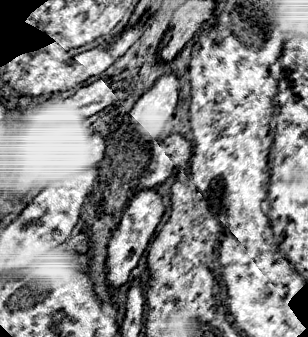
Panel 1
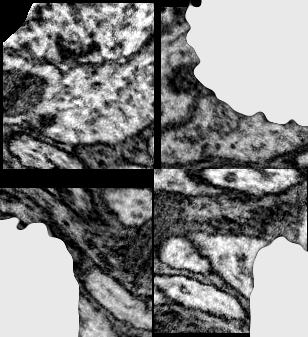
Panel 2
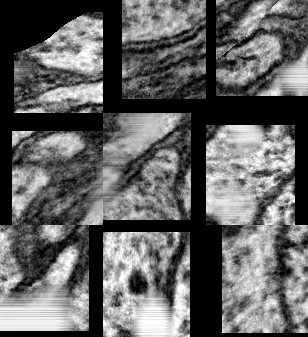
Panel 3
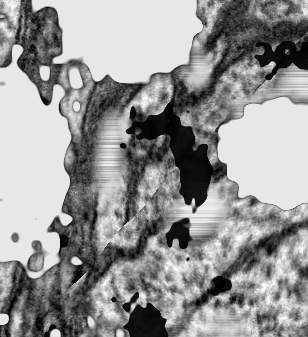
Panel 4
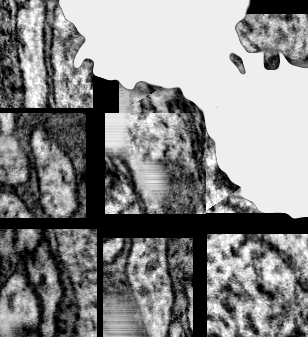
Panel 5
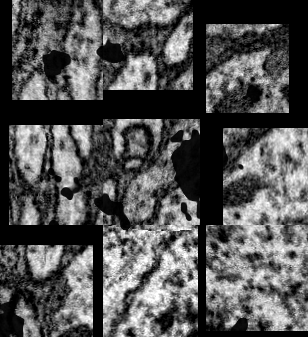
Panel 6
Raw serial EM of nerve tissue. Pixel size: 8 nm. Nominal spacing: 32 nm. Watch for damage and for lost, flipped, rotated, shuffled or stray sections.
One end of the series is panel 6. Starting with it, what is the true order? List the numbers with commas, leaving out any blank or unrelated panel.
6, 4, 5, 1, 2, 3

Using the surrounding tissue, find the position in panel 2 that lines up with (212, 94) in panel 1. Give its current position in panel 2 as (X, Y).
(101, 119)

